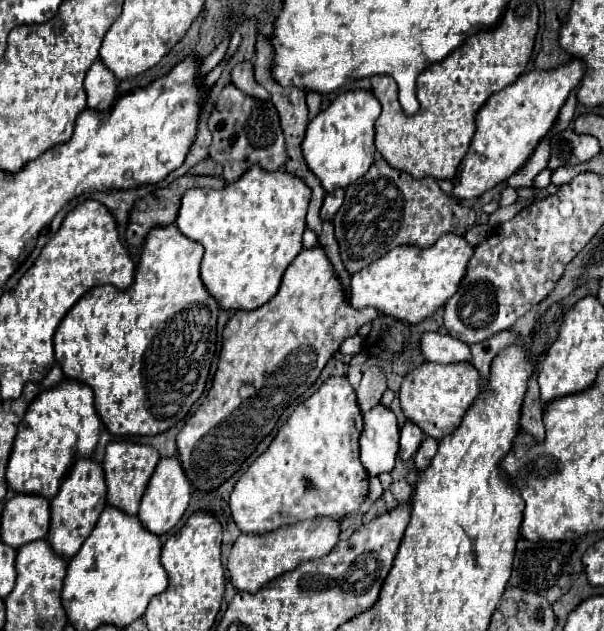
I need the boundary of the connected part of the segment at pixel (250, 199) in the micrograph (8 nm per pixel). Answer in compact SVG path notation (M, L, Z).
M252 167L248 175L242 175L236 183L224 189L188 189L182 197L182 207L176 219L180 233L204 247L202 281L216 297L224 311L252 311L270 301L280 287L286 267L302 251L302 233L306 229L306 211L310 203L308 185L286 171L260 171Z

